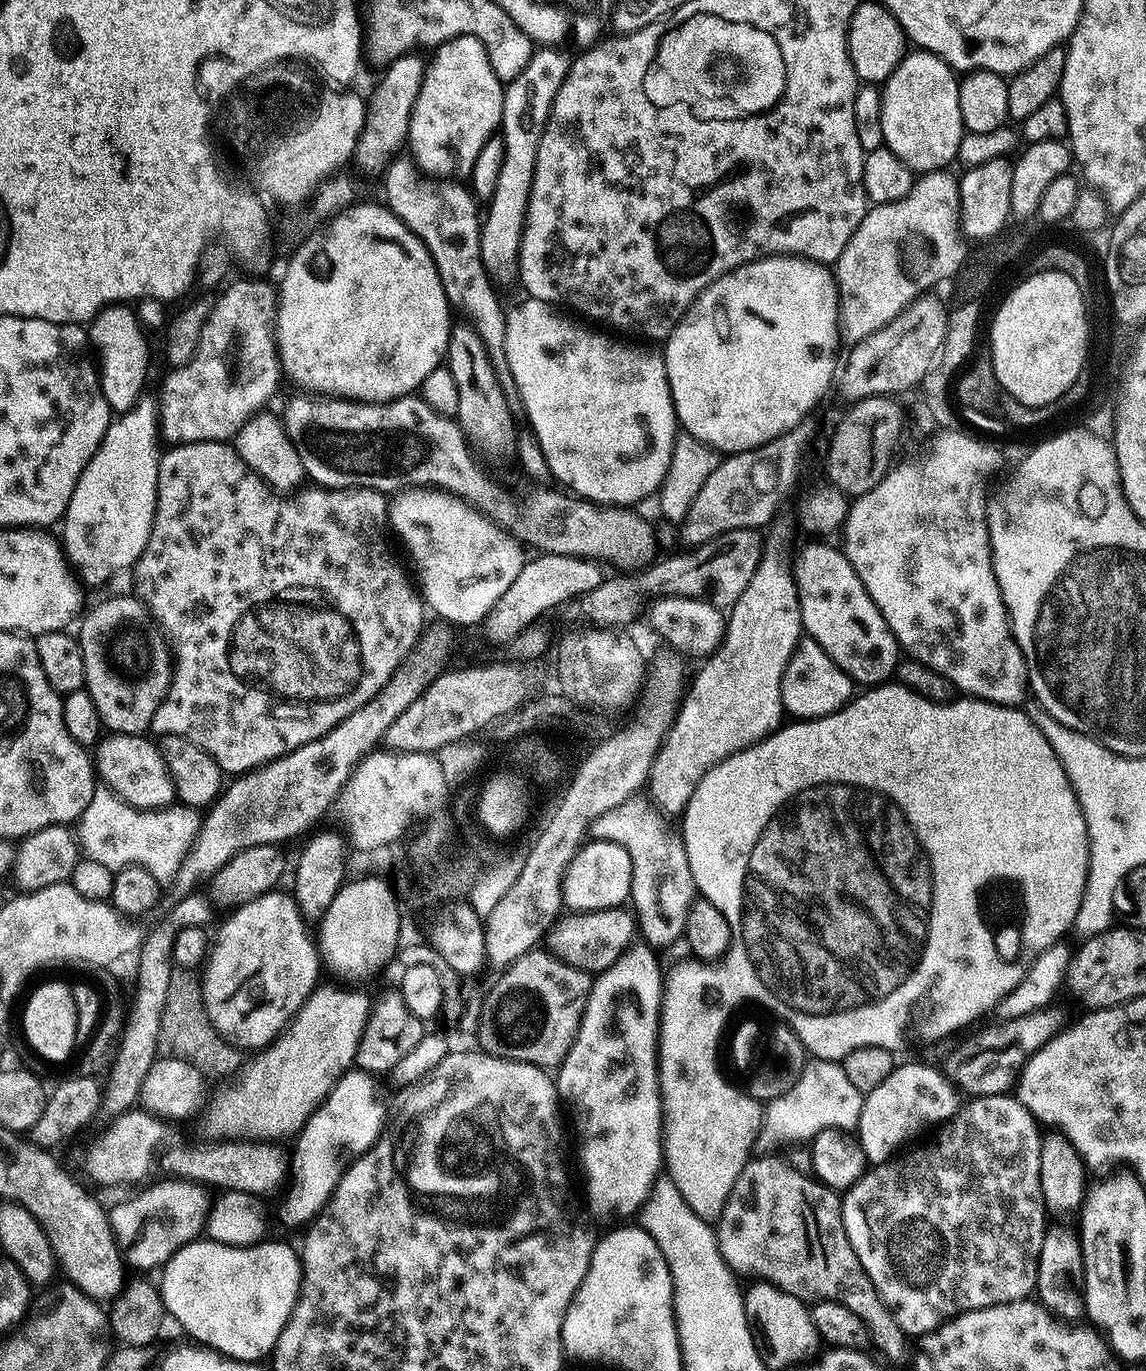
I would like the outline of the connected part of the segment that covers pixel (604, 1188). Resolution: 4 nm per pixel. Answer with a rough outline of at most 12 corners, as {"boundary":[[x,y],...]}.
{"boundary":[[662,972],[592,981],[556,1095],[592,1204],[632,1216],[664,1162]]}

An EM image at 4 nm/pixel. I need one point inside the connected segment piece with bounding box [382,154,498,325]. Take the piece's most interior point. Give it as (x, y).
(440, 212)

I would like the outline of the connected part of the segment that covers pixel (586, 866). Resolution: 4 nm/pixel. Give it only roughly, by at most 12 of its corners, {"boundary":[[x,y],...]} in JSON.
{"boundary":[[589,839],[564,875],[564,908],[619,908],[632,859]]}

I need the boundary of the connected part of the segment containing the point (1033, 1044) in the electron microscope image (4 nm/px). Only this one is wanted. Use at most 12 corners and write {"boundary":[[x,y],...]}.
{"boundary":[[1052,1010],[996,1020],[942,1065],[969,1097],[1007,1093]]}

